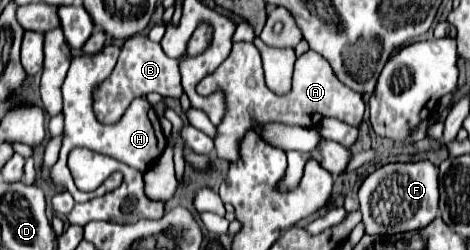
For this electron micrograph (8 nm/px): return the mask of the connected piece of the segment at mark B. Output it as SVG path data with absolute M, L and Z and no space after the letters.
M139 33L123 43L121 55L119 55L119 61L117 61L113 73L95 87L95 93L93 93L95 117L107 125L117 123L135 97L143 97L151 91L155 91L163 97L181 97L183 89L179 83L179 65L175 63L175 59L171 59L163 53L159 43L153 43L153 41L149 41L147 35Z

